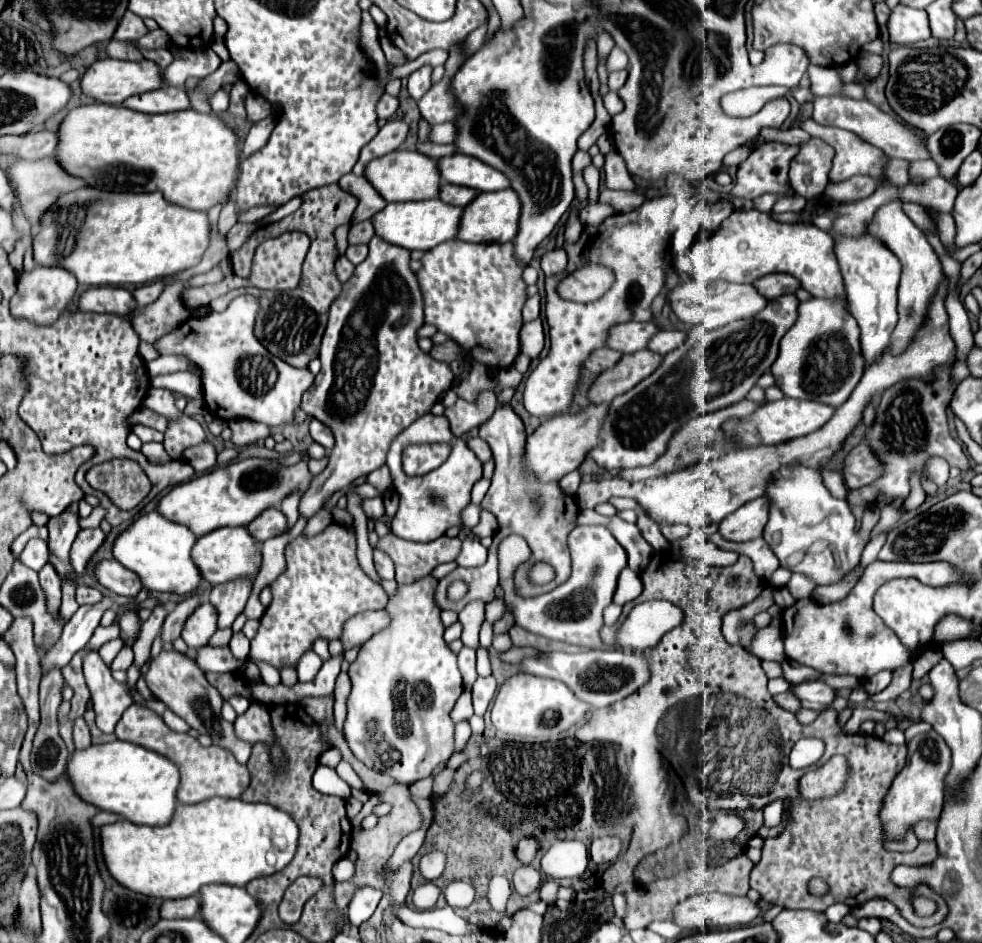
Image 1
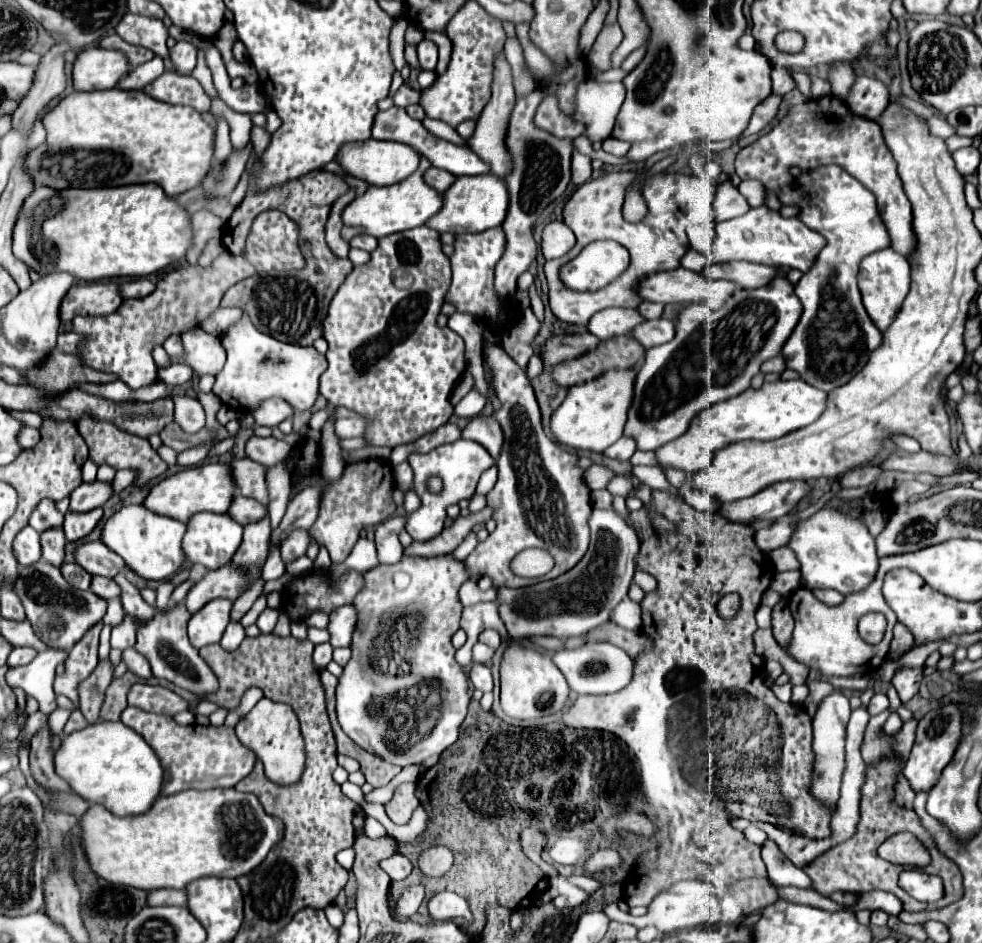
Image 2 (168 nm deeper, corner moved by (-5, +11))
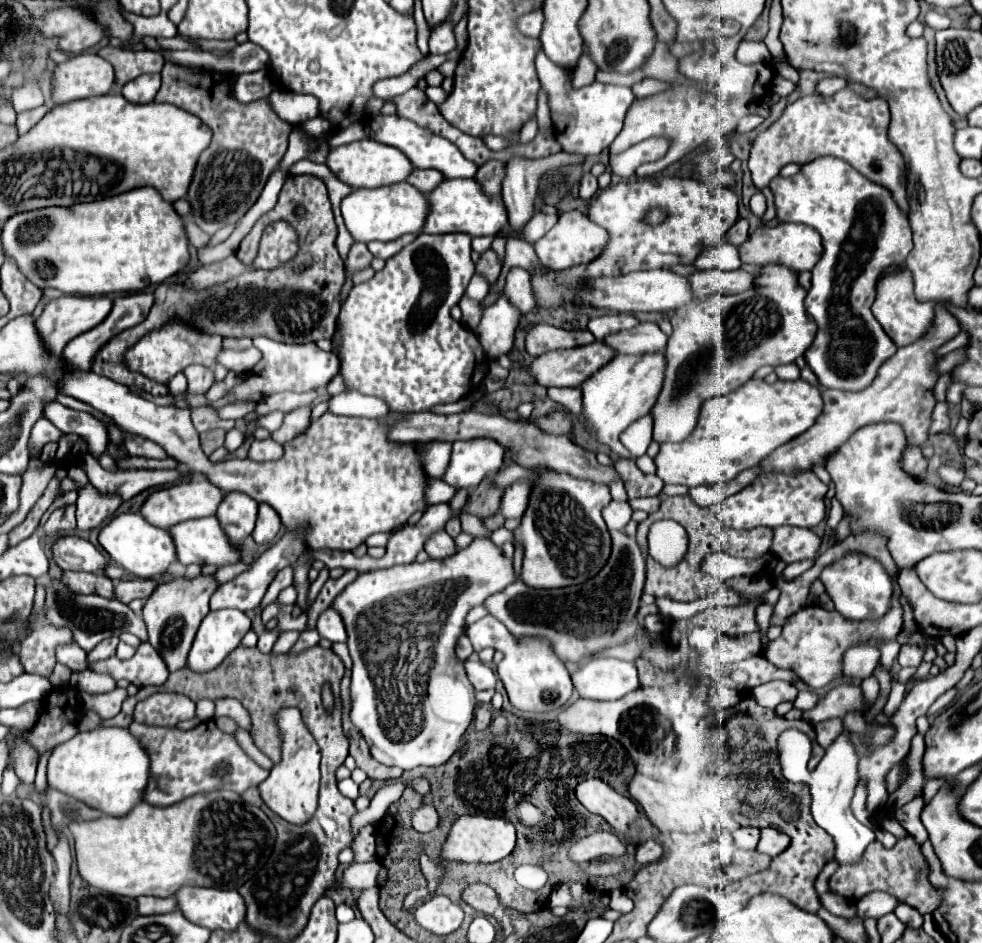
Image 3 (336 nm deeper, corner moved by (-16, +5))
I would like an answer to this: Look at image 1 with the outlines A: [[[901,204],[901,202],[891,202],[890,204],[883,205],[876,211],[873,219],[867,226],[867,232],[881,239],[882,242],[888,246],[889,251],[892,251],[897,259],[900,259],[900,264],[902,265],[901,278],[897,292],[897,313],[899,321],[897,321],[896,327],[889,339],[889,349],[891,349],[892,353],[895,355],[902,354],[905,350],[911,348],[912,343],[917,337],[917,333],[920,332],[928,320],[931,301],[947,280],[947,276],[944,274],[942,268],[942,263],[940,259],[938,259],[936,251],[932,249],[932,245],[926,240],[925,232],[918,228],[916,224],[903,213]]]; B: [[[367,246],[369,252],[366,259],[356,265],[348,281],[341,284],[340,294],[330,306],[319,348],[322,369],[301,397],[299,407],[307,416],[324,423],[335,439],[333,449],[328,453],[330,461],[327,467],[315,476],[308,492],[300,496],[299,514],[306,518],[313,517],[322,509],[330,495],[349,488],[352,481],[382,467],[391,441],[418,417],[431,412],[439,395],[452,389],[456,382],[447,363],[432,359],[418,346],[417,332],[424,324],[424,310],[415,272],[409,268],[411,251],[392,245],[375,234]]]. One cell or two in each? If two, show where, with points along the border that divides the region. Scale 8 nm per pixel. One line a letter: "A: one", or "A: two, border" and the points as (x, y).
A: one
B: one

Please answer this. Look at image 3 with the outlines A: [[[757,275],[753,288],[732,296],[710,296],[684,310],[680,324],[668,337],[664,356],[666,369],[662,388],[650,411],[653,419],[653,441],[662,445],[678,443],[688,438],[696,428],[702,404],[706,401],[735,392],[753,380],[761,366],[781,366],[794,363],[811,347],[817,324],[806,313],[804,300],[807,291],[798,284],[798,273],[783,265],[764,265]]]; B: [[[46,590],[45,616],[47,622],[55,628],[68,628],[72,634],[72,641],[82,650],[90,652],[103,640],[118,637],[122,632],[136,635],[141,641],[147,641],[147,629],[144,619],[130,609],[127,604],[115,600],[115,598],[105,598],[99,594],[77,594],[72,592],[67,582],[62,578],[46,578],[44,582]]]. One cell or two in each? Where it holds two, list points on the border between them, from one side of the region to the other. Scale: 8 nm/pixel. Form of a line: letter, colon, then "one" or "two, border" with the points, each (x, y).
A: one
B: one

